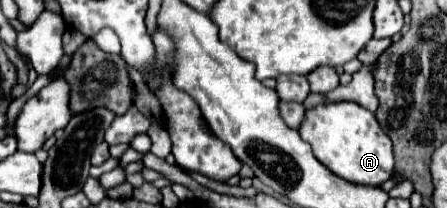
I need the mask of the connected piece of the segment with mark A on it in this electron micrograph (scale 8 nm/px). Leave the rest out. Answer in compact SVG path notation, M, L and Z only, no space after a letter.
M330 102L308 108L300 126L302 140L310 142L314 156L340 178L364 186L380 186L394 174L394 152L390 138L382 132L376 116L356 102Z

